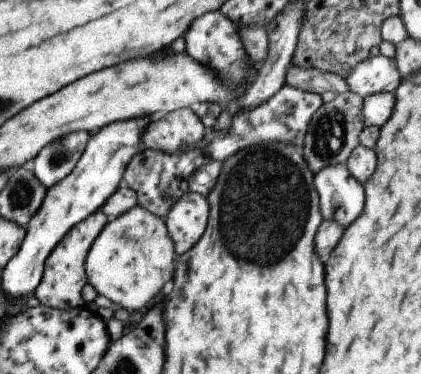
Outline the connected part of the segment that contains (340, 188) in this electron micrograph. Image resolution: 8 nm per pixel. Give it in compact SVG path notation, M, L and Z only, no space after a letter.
M345 164L321 168L314 175L314 184L325 221L337 221L347 227L361 215L365 205L363 184L351 177Z

